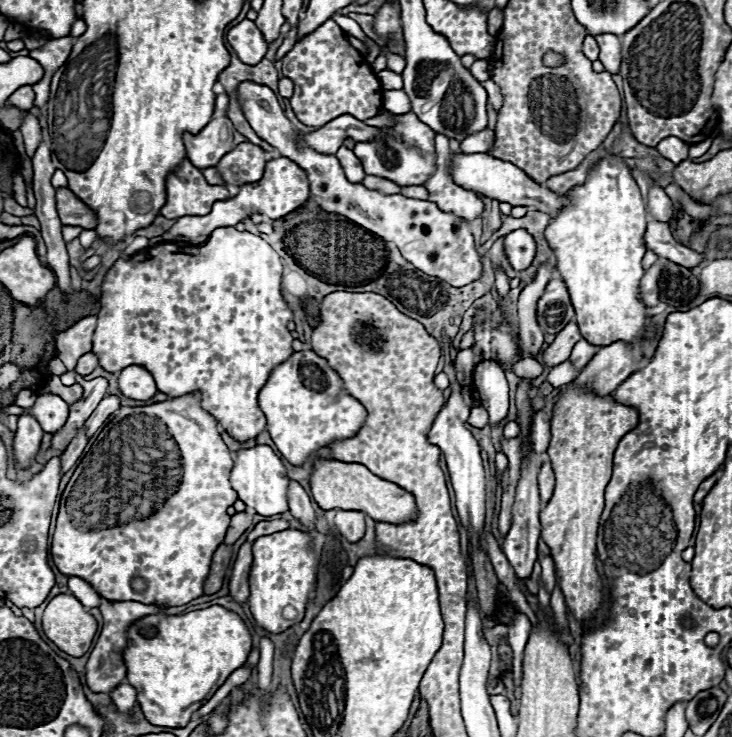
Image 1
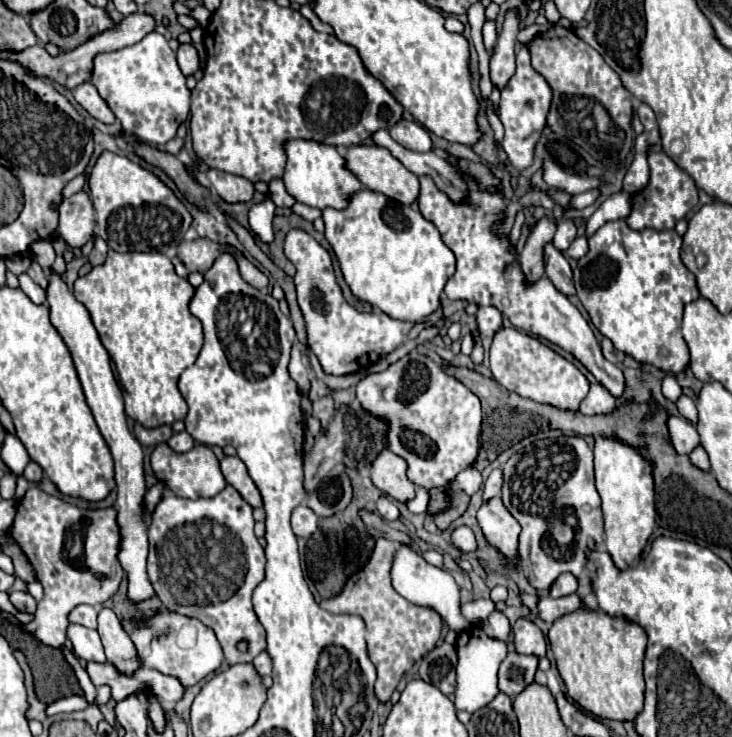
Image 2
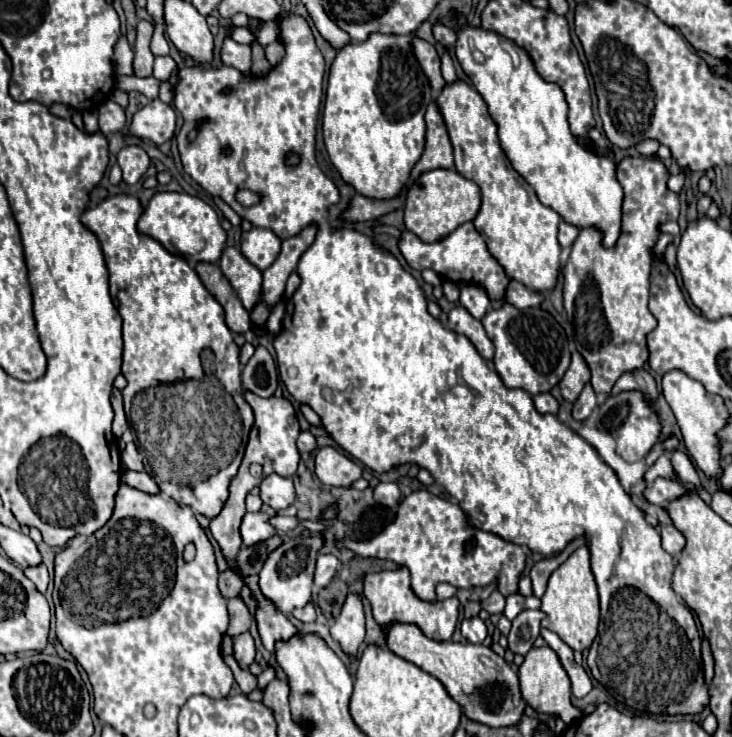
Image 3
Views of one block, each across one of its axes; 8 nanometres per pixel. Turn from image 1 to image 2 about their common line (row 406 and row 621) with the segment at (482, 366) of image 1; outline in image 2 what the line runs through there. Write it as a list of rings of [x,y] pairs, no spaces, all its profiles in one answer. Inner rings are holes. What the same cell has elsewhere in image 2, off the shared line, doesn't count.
[[[494,610],[494,612],[484,620],[482,630],[484,630],[490,638],[496,638],[496,640],[506,642],[506,640],[508,640],[508,634],[510,634],[510,624],[508,624],[508,618],[506,618],[502,612]]]

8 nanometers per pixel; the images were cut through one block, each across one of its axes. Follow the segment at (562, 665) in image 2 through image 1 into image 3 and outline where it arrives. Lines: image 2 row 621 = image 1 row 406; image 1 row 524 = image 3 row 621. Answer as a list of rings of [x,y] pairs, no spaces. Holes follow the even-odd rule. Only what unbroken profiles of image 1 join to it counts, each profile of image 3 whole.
[[[588,546],[576,548],[566,562],[562,562],[550,576],[546,594],[542,596],[542,608],[546,616],[542,626],[556,632],[572,650],[590,648],[596,632],[598,632],[598,590],[594,582],[594,574],[590,570],[590,550]]]

